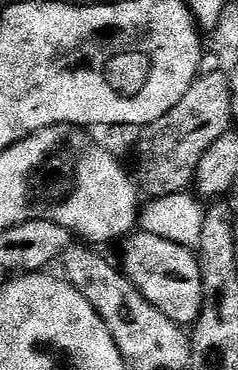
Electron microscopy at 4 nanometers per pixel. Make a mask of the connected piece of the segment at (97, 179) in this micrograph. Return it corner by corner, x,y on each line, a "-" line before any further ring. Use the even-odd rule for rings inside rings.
96,155
91,160
95,172
91,172
89,161
78,161
75,188
49,213
50,219
67,228
72,237
84,236
91,246
107,244
110,240
122,241
136,227
141,211
141,195
131,185
124,184
122,164
112,155

